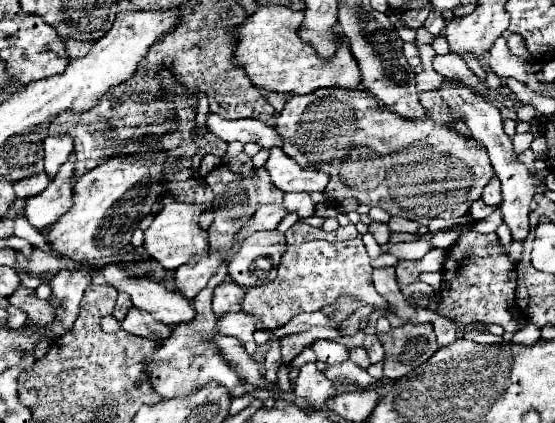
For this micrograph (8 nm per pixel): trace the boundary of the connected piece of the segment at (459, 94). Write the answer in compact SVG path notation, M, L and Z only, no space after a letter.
M443 80L441 86L437 88L437 92L449 104L449 108L453 110L453 114L465 120L467 128L471 130L473 140L477 140L479 144L483 144L487 148L487 154L489 154L491 164L495 168L495 174L497 174L497 178L503 184L503 202L501 202L503 222L511 228L511 234L513 234L515 240L525 240L527 232L529 232L529 220L527 220L529 204L531 204L533 196L537 194L537 186L535 186L533 174L527 170L527 166L521 164L521 162L517 162L517 154L515 154L515 150L511 146L511 138L503 132L503 122L501 122L499 110L489 100L485 100L479 94L475 94L463 82Z

